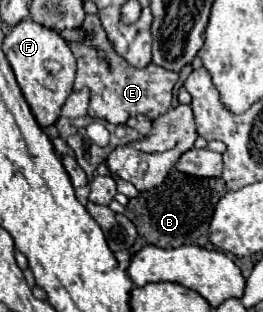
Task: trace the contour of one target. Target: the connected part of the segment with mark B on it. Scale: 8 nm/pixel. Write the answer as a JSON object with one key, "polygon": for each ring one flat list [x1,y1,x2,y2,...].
{"polygon":[[176,168,168,174,164,184,140,192,136,198,130,198,126,206,126,216,138,228,138,240,130,254,134,256,144,246,158,246,158,248,180,248,182,244,194,244,202,248,212,248,208,240,208,224,214,214,214,206,226,194,226,184,222,178,208,178,200,180,194,176,186,176]]}

